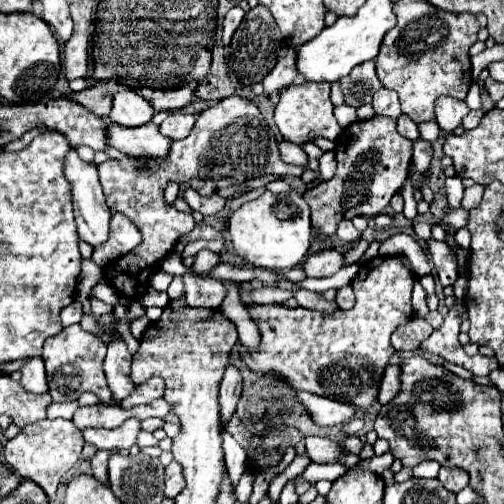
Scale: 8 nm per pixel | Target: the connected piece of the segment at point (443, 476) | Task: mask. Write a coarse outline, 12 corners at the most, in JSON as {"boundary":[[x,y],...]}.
{"boundary":[[440,468],[438,480],[454,494],[468,486],[464,470]]}

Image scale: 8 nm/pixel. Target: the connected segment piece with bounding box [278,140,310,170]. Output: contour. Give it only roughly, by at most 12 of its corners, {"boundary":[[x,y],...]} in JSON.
{"boundary":[[282,140],[278,144],[280,158],[308,168],[308,156],[302,146]]}

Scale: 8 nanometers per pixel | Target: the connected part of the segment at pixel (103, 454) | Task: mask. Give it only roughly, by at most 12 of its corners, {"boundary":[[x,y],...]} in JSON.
{"boundary":[[98,450],[92,462],[92,474],[108,484],[108,450]]}

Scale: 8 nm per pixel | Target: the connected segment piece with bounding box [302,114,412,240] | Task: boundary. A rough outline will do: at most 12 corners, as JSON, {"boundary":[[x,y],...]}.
{"boundary":[[374,114],[336,140],[334,178],[302,196],[316,240],[376,216],[402,188],[412,142]]}

